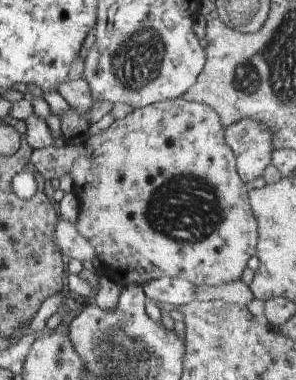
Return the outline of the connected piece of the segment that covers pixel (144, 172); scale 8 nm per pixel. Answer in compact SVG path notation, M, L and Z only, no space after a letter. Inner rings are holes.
M183 97L156 102L144 108L134 109L128 116L115 120L106 130L98 134L77 134L77 136L82 137L79 140L84 139L84 141L61 147L56 147L53 144L53 137L46 120L33 114L25 120L25 123L27 143L33 148L30 162L32 168L36 169L46 181L54 180L54 178L59 179L62 175L69 175L72 178L74 192L80 201L76 226L80 230L80 234L90 241L101 259L101 275L108 277L121 288L130 283L142 286L144 283L162 277L180 277L198 287L213 287L240 280L248 260L257 252L258 225L251 209L248 184L238 174L233 150L225 141L225 128L220 122L218 113L213 108L196 101L187 101Z

